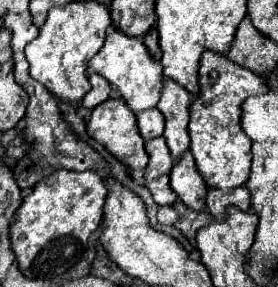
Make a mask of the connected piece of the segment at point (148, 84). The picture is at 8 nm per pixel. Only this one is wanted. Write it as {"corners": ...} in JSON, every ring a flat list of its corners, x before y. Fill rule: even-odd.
{"corners":[[120,30,108,34,100,52,88,62,88,70,104,76,120,92,120,96,134,110,134,114,154,108,160,100,160,90,164,86,164,74,162,74,164,66,150,56,140,36,138,38,126,36]]}

